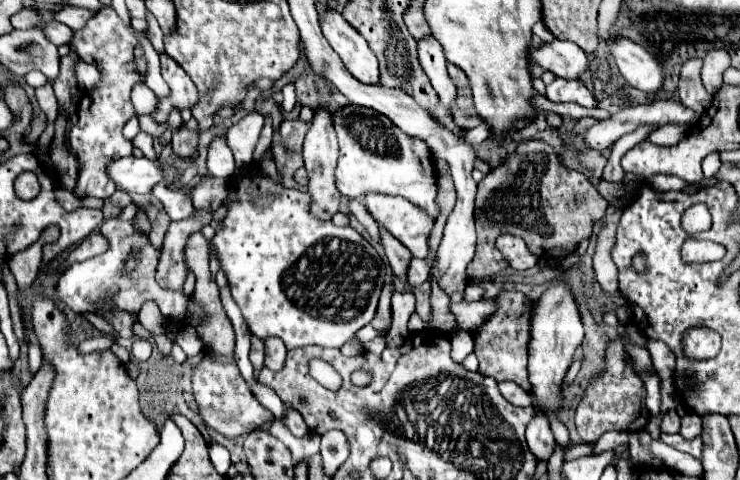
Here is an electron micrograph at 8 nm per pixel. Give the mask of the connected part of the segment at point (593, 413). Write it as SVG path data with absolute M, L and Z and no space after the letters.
M621 337L611 341L607 349L607 369L587 389L587 395L577 407L575 423L577 433L585 443L595 443L607 431L641 431L649 423L649 411L645 407L645 385L639 375L625 363L627 351L623 349Z

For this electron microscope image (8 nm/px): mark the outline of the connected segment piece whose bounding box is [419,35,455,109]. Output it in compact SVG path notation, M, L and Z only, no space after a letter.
M431 35L419 41L419 61L421 61L421 67L427 73L433 89L437 91L441 105L445 109L449 109L455 99L455 85L445 69L447 67L445 53L443 53L441 45Z

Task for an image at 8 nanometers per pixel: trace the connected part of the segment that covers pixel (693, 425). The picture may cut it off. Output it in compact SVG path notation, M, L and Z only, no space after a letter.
M685 415L681 421L681 435L685 439L695 439L701 433L701 417L699 415Z

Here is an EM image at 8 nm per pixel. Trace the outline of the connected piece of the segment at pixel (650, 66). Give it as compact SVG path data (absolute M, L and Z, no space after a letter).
M615 39L607 47L631 87L645 93L657 93L663 87L663 65L645 47L629 39Z

